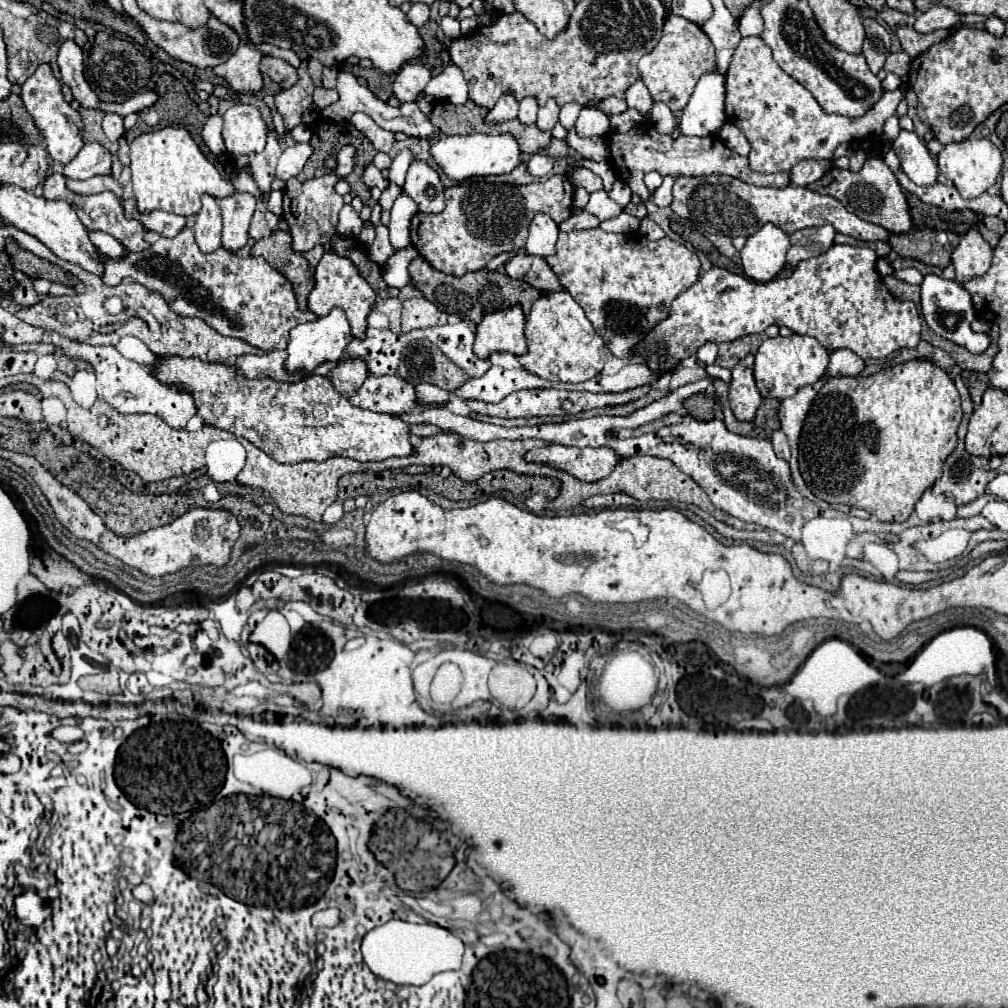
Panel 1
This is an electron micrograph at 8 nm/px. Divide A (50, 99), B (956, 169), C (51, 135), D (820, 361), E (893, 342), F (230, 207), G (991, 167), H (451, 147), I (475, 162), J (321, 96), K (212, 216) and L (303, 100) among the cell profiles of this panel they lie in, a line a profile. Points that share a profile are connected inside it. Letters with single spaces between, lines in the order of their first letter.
A C
B G
D
E
F
H I
J
K
L

